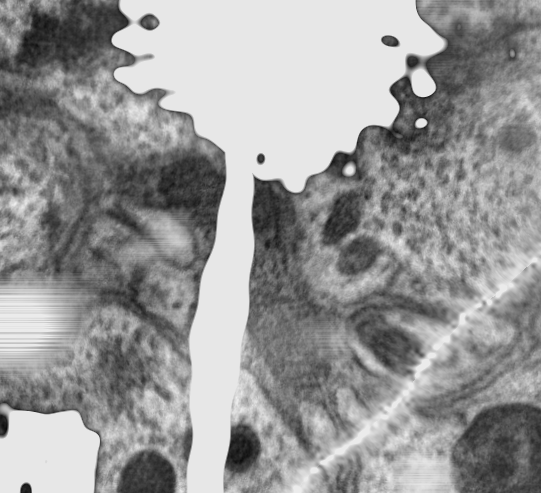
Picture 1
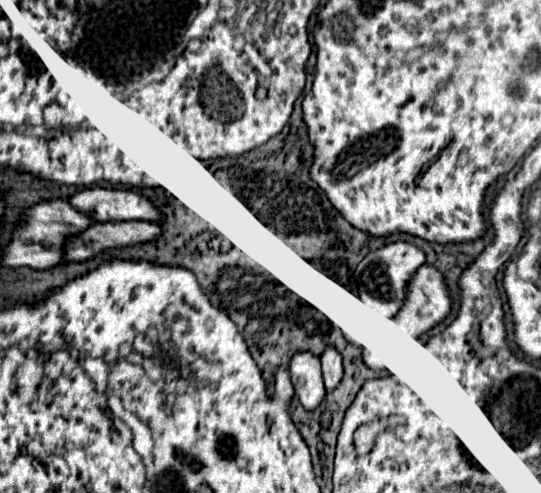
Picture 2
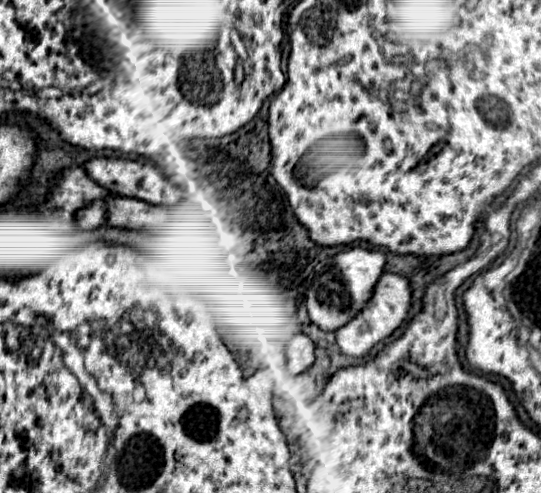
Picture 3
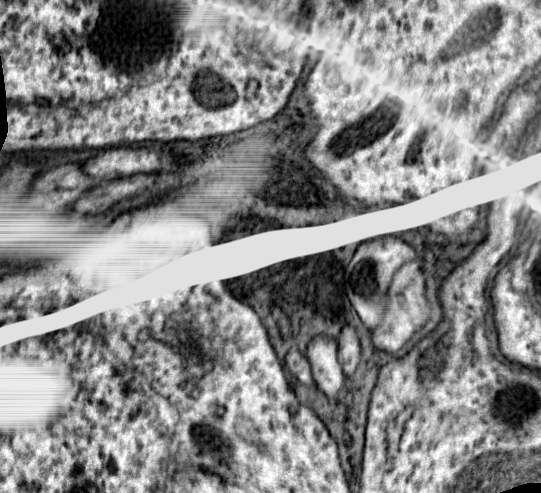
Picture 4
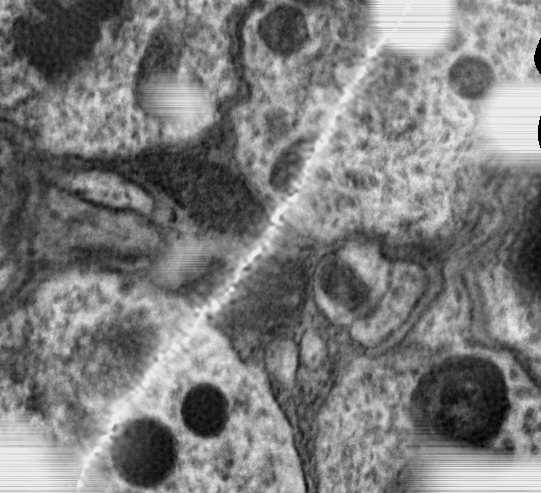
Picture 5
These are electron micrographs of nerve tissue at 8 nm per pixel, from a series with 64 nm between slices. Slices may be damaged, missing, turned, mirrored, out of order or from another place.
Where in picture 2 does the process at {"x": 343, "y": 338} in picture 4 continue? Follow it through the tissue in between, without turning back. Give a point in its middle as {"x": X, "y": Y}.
{"x": 332, "y": 365}

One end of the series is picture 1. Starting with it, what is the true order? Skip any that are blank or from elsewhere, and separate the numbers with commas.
1, 5, 3, 2, 4

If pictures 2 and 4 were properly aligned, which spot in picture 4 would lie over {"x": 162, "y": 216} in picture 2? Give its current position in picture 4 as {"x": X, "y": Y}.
{"x": 180, "y": 166}

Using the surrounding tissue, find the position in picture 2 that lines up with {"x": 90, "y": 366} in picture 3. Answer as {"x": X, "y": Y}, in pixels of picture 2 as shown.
{"x": 113, "y": 396}

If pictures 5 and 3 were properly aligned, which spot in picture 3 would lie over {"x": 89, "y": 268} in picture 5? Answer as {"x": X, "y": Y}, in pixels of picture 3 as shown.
{"x": 116, "y": 259}

